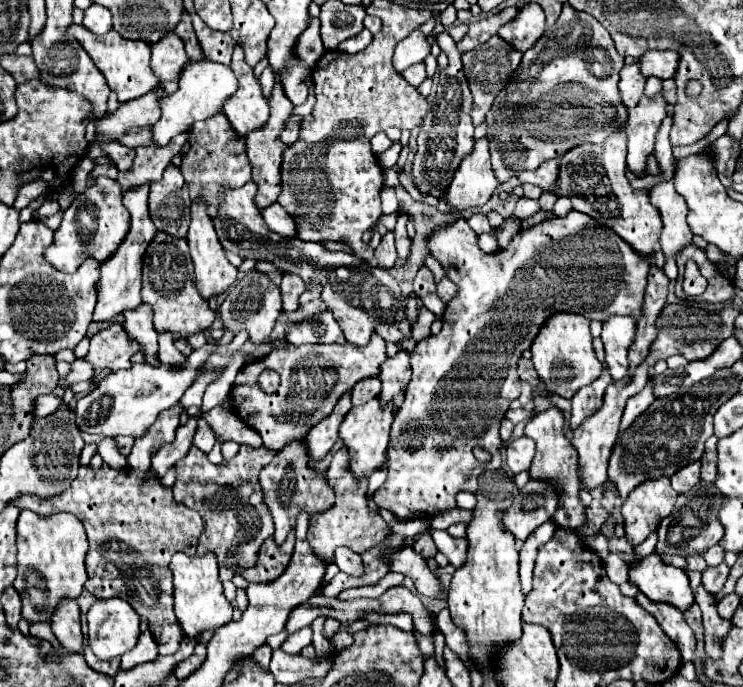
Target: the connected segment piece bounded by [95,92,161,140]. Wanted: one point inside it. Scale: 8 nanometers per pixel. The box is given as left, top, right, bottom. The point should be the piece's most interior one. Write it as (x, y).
(144, 111)

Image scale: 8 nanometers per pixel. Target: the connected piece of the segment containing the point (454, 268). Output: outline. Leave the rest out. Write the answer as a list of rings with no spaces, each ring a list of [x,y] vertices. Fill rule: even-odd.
[[[571,210],[563,218],[553,216],[519,232],[507,250],[499,250],[495,254],[485,254],[479,248],[477,234],[463,218],[437,228],[427,238],[429,254],[443,266],[445,276],[457,284],[459,292],[445,308],[443,330],[437,336],[423,338],[411,352],[413,378],[391,426],[387,450],[389,474],[383,486],[373,494],[379,508],[389,510],[403,520],[421,520],[427,518],[427,514],[457,508],[457,492],[475,492],[477,476],[483,470],[501,468],[499,450],[503,442],[499,436],[499,422],[509,410],[509,404],[521,392],[517,358],[531,346],[535,332],[539,332],[539,324],[543,324],[551,312],[579,312],[589,320],[607,320],[607,316],[613,314],[641,316],[649,258],[629,248],[629,262],[613,260],[609,254],[621,254],[621,248],[613,248],[609,242],[613,244],[611,236],[601,240],[601,246],[595,246],[595,220],[577,210]],[[475,446],[487,450],[491,460],[479,462],[473,456]]]

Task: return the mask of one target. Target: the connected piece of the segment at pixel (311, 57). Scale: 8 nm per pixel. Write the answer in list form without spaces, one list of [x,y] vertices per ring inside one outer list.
[[[309,16],[305,32],[295,42],[293,56],[305,64],[315,64],[323,56],[323,52],[325,52],[325,48],[323,48],[321,36],[319,36],[319,18]]]

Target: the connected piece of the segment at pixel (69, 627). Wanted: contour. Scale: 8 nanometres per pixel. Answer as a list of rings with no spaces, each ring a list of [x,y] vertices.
[[[65,598],[57,604],[53,618],[51,618],[51,628],[59,644],[67,652],[81,652],[83,650],[83,634],[81,634],[81,624],[79,624],[79,606],[75,600]]]

